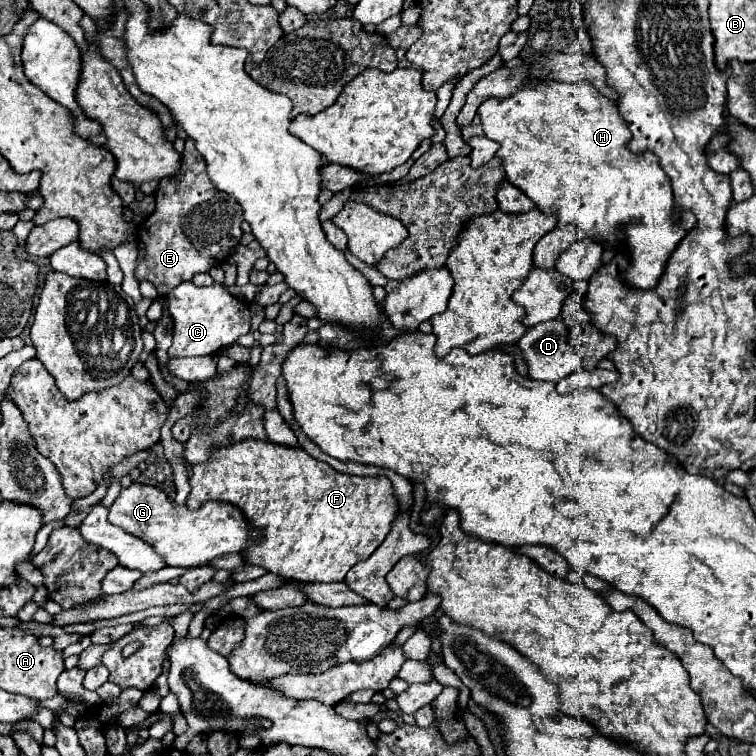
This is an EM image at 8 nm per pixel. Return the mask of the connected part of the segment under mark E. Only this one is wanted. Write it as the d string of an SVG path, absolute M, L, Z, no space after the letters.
M186 138L182 152L184 168L176 180L162 180L156 190L156 208L144 218L138 228L138 242L142 244L136 264L138 282L150 280L158 294L166 296L180 282L192 280L198 272L208 272L230 258L230 252L242 240L242 206L226 192L212 186L206 174L206 160L194 148L194 140Z

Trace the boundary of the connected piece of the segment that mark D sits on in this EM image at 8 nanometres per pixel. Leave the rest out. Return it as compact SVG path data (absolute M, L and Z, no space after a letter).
M562 318L542 322L542 324L530 328L526 332L526 336L518 342L518 348L522 350L522 354L524 354L526 362L528 362L528 370L530 370L532 380L558 382L564 376L568 376L568 374L576 372L578 368L582 368L582 358L576 354L574 346L570 346L568 326L562 322Z

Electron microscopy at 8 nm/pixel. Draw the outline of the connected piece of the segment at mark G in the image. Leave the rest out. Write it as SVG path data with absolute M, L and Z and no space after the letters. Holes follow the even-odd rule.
M136 482L128 488L122 488L118 498L108 510L110 510L108 520L112 524L148 542L156 550L156 554L164 558L168 566L182 566L182 568L204 566L214 558L226 554L238 554L248 546L258 544L258 540L264 534L262 528L252 526L248 518L242 516L240 508L236 508L234 504L222 504L214 500L204 502L198 510L188 510L186 506L172 502L162 490ZM172 562L188 562L188 564L172 564Z

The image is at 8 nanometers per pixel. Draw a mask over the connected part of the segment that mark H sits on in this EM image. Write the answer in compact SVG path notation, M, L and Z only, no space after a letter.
M544 80L536 86L522 86L508 98L486 100L478 108L484 132L490 140L500 144L496 152L502 158L506 178L510 184L520 188L542 212L556 214L558 226L576 224L578 238L592 238L596 242L608 240L616 248L616 228L628 224L626 232L626 252L630 254L630 268L622 278L636 288L654 288L658 284L666 260L676 250L678 242L696 224L692 212L684 212L680 222L674 222L674 194L668 176L662 172L658 158L654 154L630 154L626 142L630 140L630 130L618 114L616 104L602 96L590 82L564 84L556 80Z

